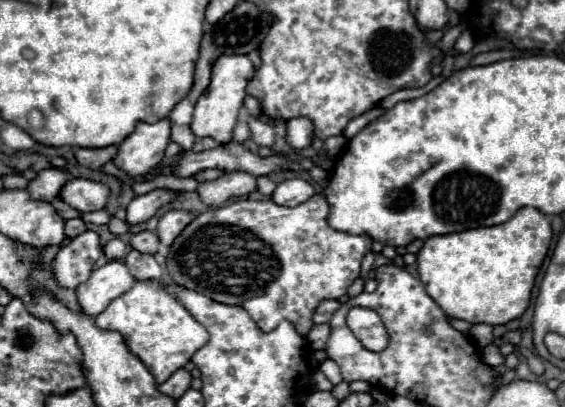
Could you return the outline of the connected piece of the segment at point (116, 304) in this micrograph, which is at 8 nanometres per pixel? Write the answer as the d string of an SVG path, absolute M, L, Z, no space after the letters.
M158 280L136 282L132 290L112 300L108 308L94 320L96 326L104 330L120 332L128 348L148 366L158 384L168 380L176 370L184 368L192 354L202 348L210 338L206 328L196 322L194 316Z

